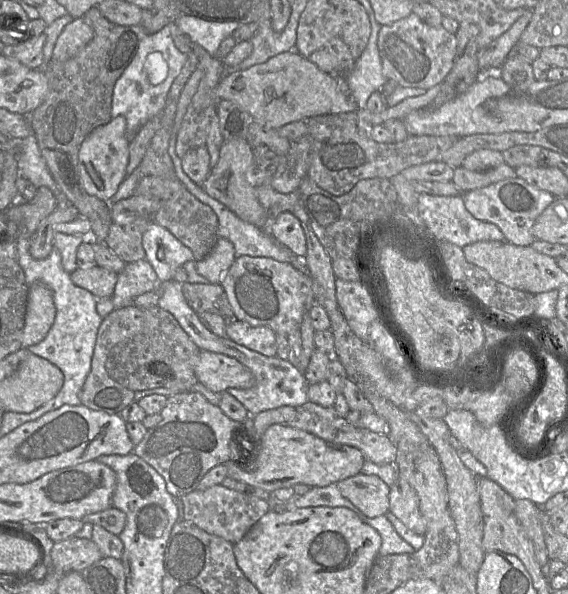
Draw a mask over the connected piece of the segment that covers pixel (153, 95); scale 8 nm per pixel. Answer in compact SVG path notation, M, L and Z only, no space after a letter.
M170 23L158 32L147 35L140 42L136 56L116 81L112 94L111 116L115 118L122 115L126 118L128 138L133 138L146 122L163 112L171 86L181 73L187 59L188 55L180 52L174 44Z

